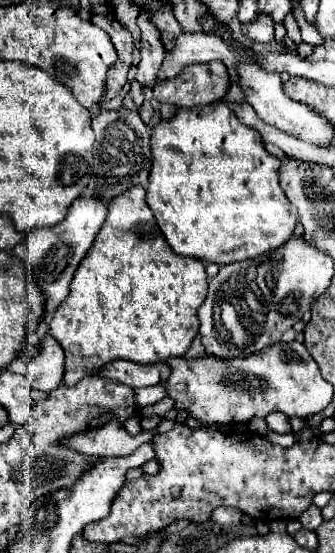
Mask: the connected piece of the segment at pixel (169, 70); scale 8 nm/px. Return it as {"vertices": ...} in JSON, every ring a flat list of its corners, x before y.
{"vertices":[[182,32,176,38,174,48,166,54,154,84,162,84,166,80,176,78,184,68,192,64,204,64,212,60,220,60,228,68,236,68,236,52,224,48,220,40,212,40,212,36,204,36,202,32,194,32,194,34]]}

